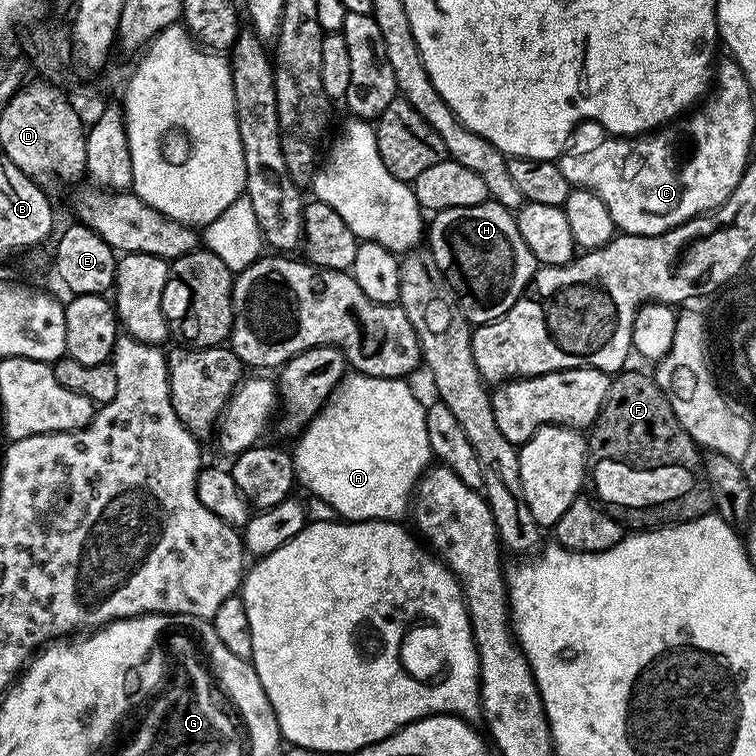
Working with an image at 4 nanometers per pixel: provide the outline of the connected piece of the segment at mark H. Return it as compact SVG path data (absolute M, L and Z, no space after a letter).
M491 198L478 206L447 208L435 213L426 228L426 244L434 262L438 262L438 270L442 270L448 284L456 291L460 309L468 323L473 326L502 318L502 314L506 314L506 310L510 310L510 306L514 306L514 302L518 302L529 291L532 275L538 267L536 255L530 246L526 246L526 238L522 238L518 230L515 215Z

